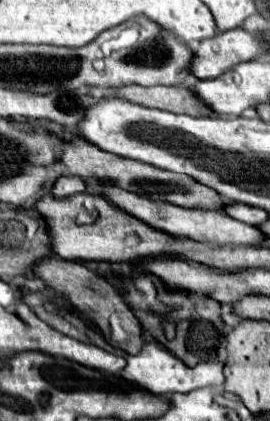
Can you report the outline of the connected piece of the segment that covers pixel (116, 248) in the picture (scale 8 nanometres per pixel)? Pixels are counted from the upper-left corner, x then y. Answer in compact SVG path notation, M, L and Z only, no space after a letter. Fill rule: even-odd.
M47 193L43 201L37 201L37 211L47 219L49 229L53 233L53 253L57 253L63 259L83 259L83 261L133 261L139 257L153 257L161 253L163 249L157 249L165 245L165 233L159 229L145 227L143 221L137 221L137 217L129 217L129 213L115 209L113 203L105 201L103 195L89 195L89 193L75 193L71 197L59 199L53 193ZM83 201L89 207L95 207L99 211L99 217L91 225L77 225L77 205Z

